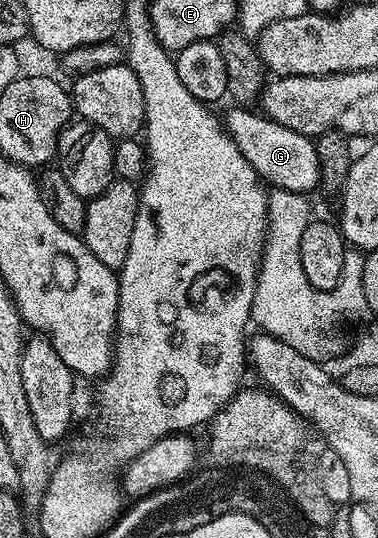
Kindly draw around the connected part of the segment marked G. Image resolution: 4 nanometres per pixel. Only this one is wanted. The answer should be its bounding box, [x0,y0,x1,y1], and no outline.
[226,106,321,194]

